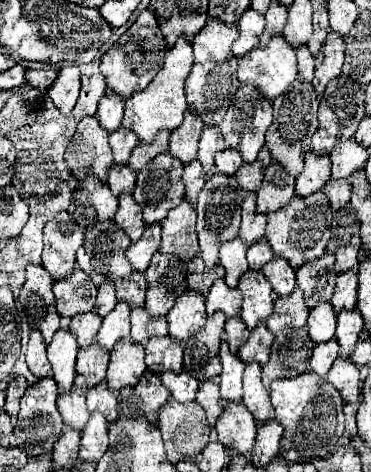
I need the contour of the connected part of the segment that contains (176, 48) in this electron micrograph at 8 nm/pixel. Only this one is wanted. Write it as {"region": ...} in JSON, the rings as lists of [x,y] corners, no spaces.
{"region":[[[179,37],[177,43],[167,51],[165,63],[161,71],[153,77],[153,81],[143,91],[133,93],[129,99],[125,99],[123,127],[131,129],[141,141],[153,141],[161,129],[173,131],[175,127],[179,127],[183,121],[183,113],[187,109],[185,79],[187,79],[187,73],[191,71],[191,65],[193,65],[191,43],[185,37]]]}

